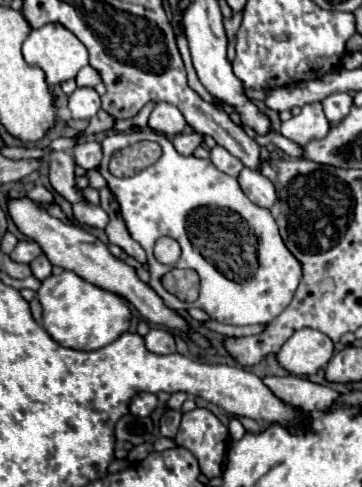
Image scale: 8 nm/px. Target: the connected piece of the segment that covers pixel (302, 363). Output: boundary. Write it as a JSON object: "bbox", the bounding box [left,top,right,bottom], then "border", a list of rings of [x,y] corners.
{"bbox":[277,328,335,376],"border":[[[301,328],[283,344],[277,358],[293,376],[311,376],[331,360],[333,352],[335,344],[327,334]]]}

